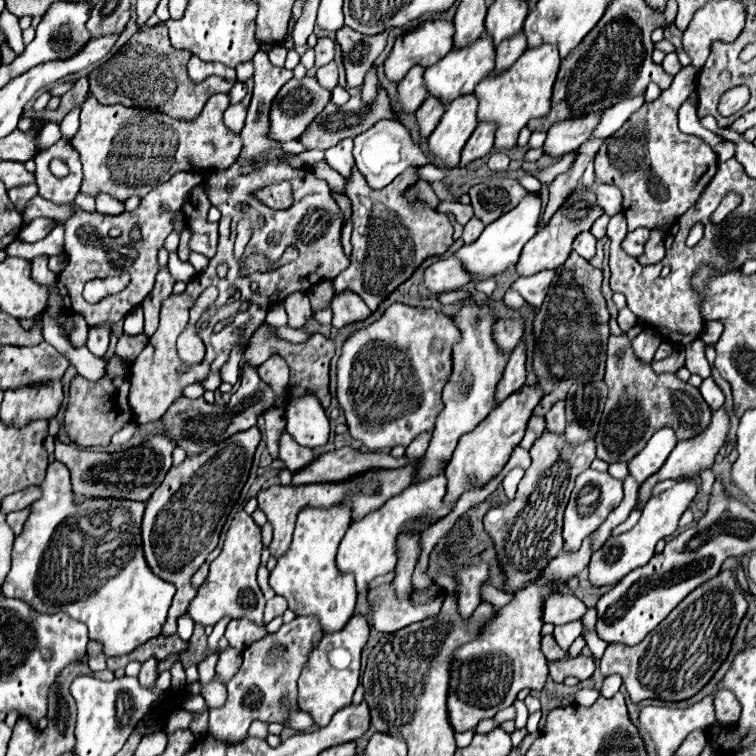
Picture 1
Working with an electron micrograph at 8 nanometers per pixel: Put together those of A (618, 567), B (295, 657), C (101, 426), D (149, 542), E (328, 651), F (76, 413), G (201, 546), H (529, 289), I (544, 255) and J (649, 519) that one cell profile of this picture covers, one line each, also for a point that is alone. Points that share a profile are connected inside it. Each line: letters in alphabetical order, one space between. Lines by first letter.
A J
B
C F
D G
E
H
I

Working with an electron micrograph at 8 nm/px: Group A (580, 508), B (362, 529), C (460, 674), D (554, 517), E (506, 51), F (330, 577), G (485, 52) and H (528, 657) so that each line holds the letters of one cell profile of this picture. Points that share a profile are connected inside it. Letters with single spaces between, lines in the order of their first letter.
A
B
C H
D
E
F
G

